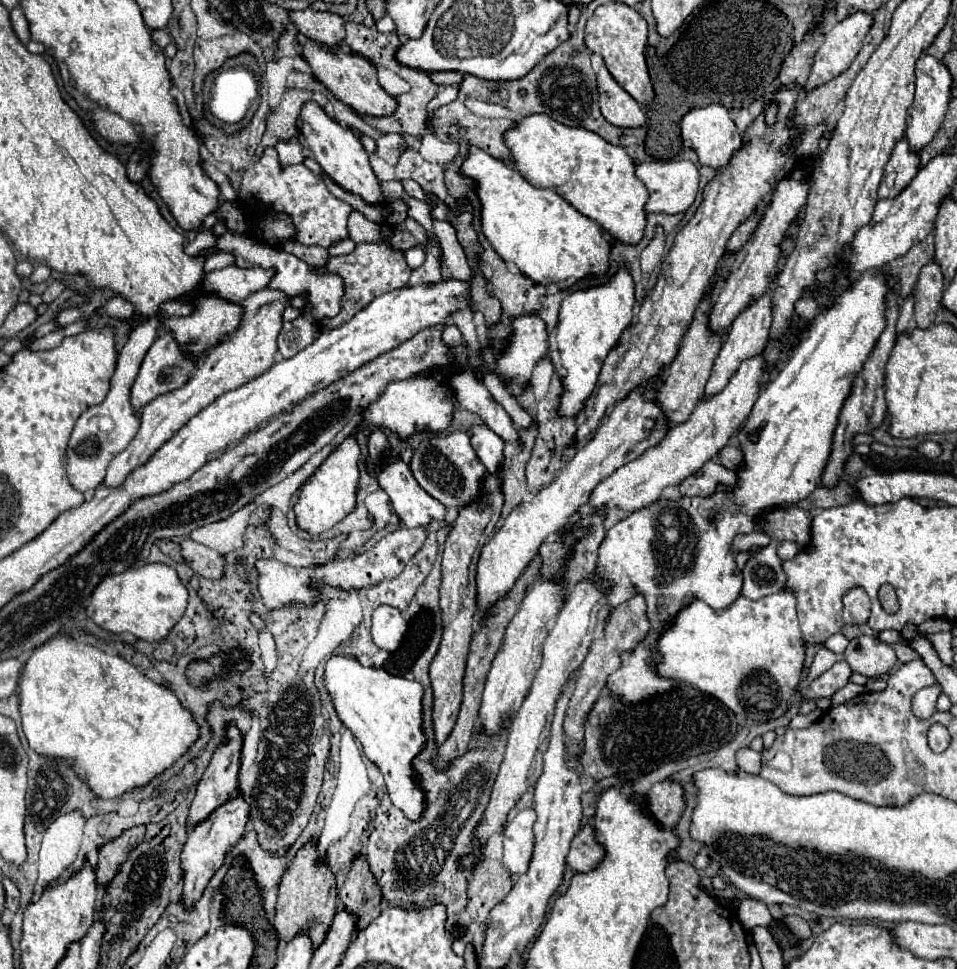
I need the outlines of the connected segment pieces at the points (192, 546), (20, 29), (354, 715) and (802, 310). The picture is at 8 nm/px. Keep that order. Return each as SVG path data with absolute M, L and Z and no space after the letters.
M192 538L180 540L180 554L184 558L184 562L200 576L204 578L220 578L222 576L222 566L224 560L220 554L216 554L216 550L194 542Z
M14 8L10 12L10 20L12 20L12 28L14 28L16 36L20 38L20 42L22 44L28 44L30 42L30 32L28 32L28 22L26 22L22 10L20 8Z
M332 656L324 672L326 690L344 726L360 740L364 754L380 768L390 800L410 820L418 822L426 810L426 792L422 790L412 760L424 750L426 734L422 730L422 696L420 682L392 676L384 668L364 668L356 658Z
M802 298L802 302L798 302L798 306L794 306L794 310L798 310L798 314L802 314L802 318L806 318L806 322L810 322L818 314L818 306L814 306L814 298Z

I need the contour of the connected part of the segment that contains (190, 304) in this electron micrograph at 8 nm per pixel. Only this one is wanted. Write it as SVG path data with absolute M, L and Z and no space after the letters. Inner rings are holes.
M186 296L186 298L176 298L176 300L168 300L160 306L158 314L150 316L150 318L144 318L142 322L138 322L134 326L134 330L130 332L130 338L126 342L126 346L122 348L122 352L118 354L118 364L116 364L116 372L114 376L110 378L110 390L108 390L108 396L104 398L102 404L98 406L92 406L88 408L76 422L74 430L72 430L72 436L70 436L70 442L68 442L68 478L70 478L70 484L86 494L86 492L92 492L98 484L104 482L104 476L106 476L106 468L110 464L110 460L120 454L128 444L130 440L136 436L138 432L138 426L140 426L140 418L138 418L138 410L132 406L130 402L130 386L134 384L134 378L138 376L138 370L140 370L140 364L142 364L142 358L146 356L148 348L152 346L152 342L156 340L156 336L160 334L162 330L162 320L164 318L172 318L172 316L190 316L194 312L194 300L192 296ZM102 418L110 418L112 420L112 428L110 432L104 432L104 428L100 426L100 420Z

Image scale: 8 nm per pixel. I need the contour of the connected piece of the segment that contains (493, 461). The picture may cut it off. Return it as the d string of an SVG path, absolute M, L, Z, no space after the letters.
M486 424L472 426L470 440L476 456L482 460L486 470L498 474L500 466L504 464L504 454L502 454L504 440L498 434L494 434Z

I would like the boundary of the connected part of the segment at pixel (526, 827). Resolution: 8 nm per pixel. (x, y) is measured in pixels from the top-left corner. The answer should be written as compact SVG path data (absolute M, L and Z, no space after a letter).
M532 808L520 810L504 828L504 866L512 874L524 874L530 864L534 850L534 832L536 812Z

